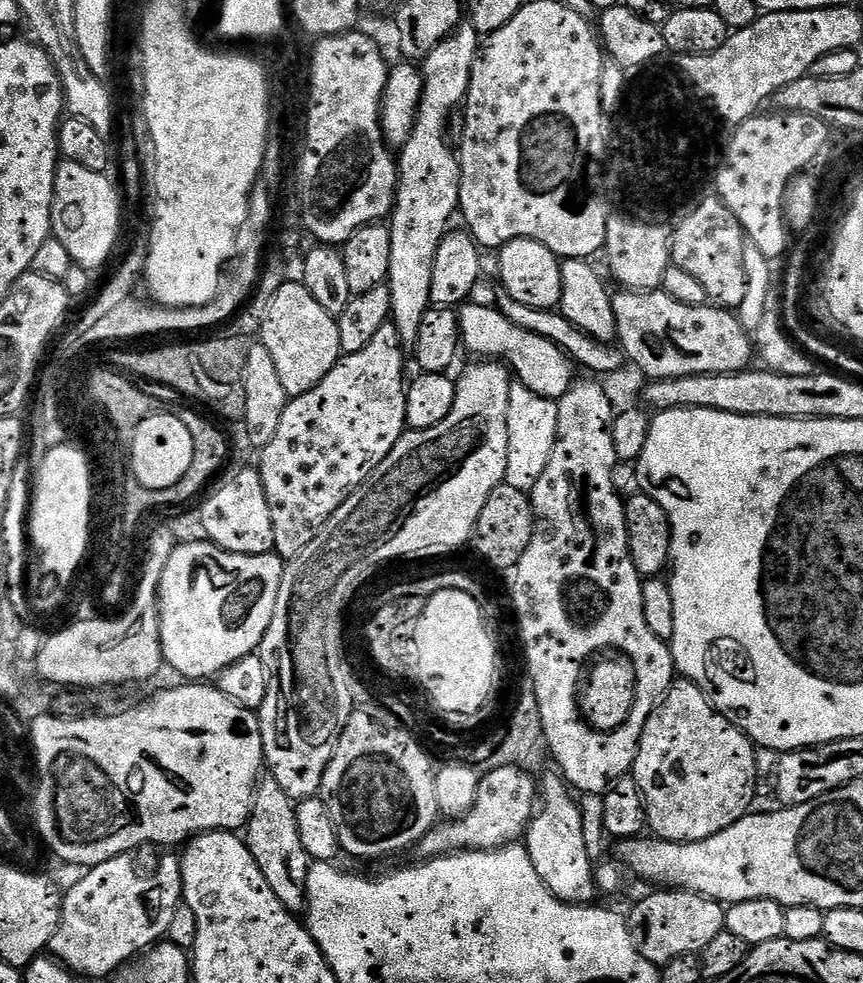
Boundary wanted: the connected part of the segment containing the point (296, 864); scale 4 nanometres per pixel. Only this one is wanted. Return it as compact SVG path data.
M261 779L254 792L246 839L248 849L254 854L254 862L258 862L258 870L262 870L262 878L266 878L266 882L270 882L270 890L278 894L278 902L282 902L288 912L300 914L308 907L308 875L313 861L306 854L306 846L302 846L296 806L297 801L292 800L276 780Z

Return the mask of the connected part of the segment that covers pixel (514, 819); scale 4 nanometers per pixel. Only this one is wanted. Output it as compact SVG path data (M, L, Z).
M523 767L494 768L485 771L480 777L478 798L470 810L470 814L458 820L448 820L437 823L422 837L418 845L421 857L435 858L437 856L451 856L457 852L493 852L496 848L505 848L508 844L515 844L525 839L528 825L538 811L538 784L524 773Z

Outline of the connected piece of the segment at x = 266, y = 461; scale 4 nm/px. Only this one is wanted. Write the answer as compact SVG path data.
M389 322L374 334L373 340L358 354L341 355L336 364L322 378L314 390L289 399L278 426L278 434L259 453L258 471L270 502L270 519L274 522L275 553L285 561L296 559L322 530L322 526L350 498L358 486L383 462L386 454L394 450L406 431L406 379L404 380L404 352L406 346L396 325Z

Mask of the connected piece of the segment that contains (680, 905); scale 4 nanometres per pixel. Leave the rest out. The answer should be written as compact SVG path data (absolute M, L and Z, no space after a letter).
M652 890L649 896L644 896L632 908L632 913L627 913L630 938L634 938L634 946L642 958L646 958L652 964L663 966L669 964L674 958L694 956L700 953L718 933L725 931L724 913L725 905L719 900L712 900L709 896L703 896L697 892L685 892L683 890Z

